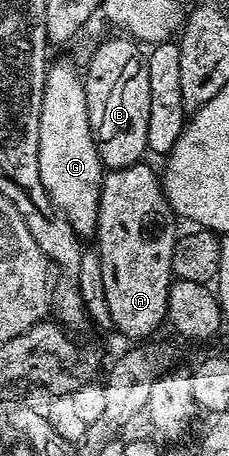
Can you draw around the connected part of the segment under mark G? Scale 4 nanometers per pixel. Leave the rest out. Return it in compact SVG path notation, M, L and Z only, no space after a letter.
M60 62L57 66L49 65L44 75L44 102L40 105L40 127L38 128L38 172L42 176L42 188L52 201L52 207L57 215L64 218L70 228L81 239L91 239L98 225L98 210L100 208L100 184L106 173L106 167L100 161L98 148L92 139L92 129L88 119L86 108L86 92L84 83L77 78L64 72L66 66Z

